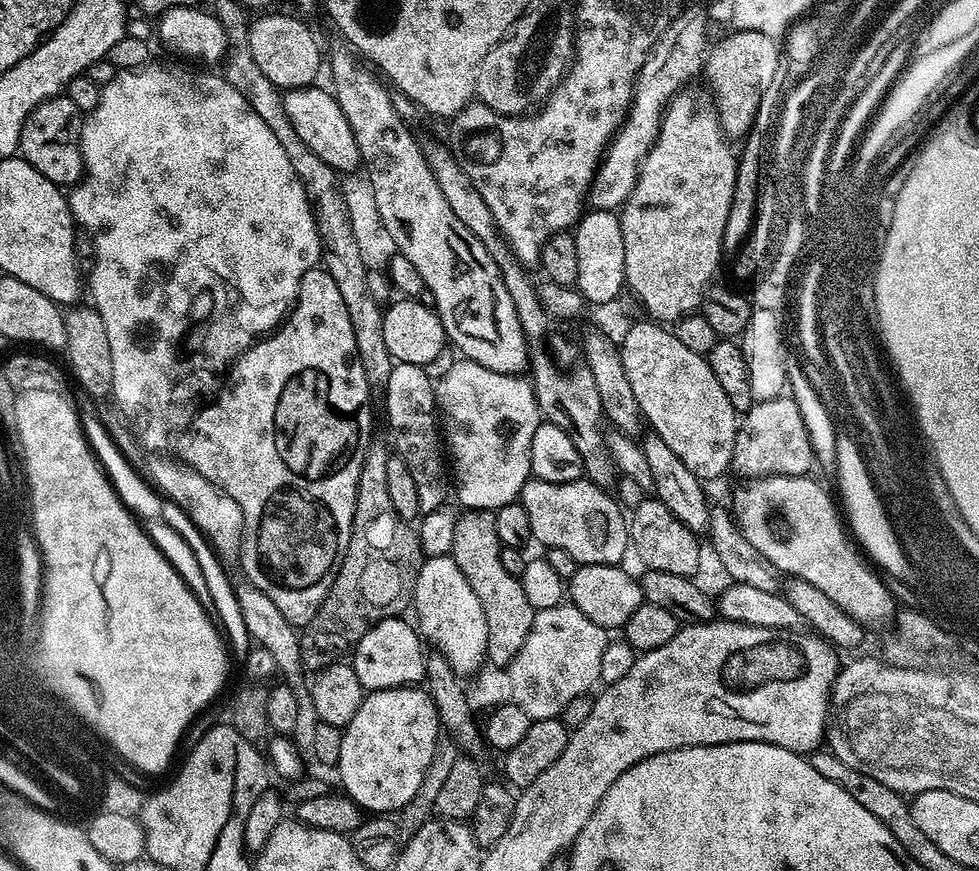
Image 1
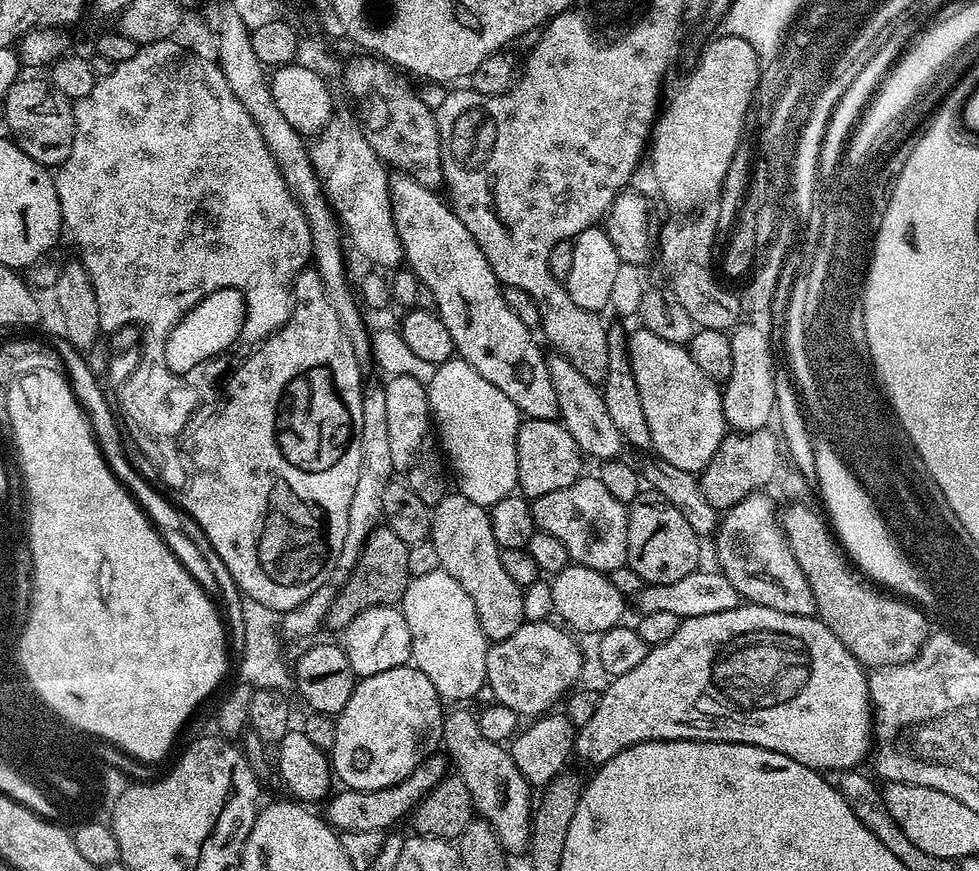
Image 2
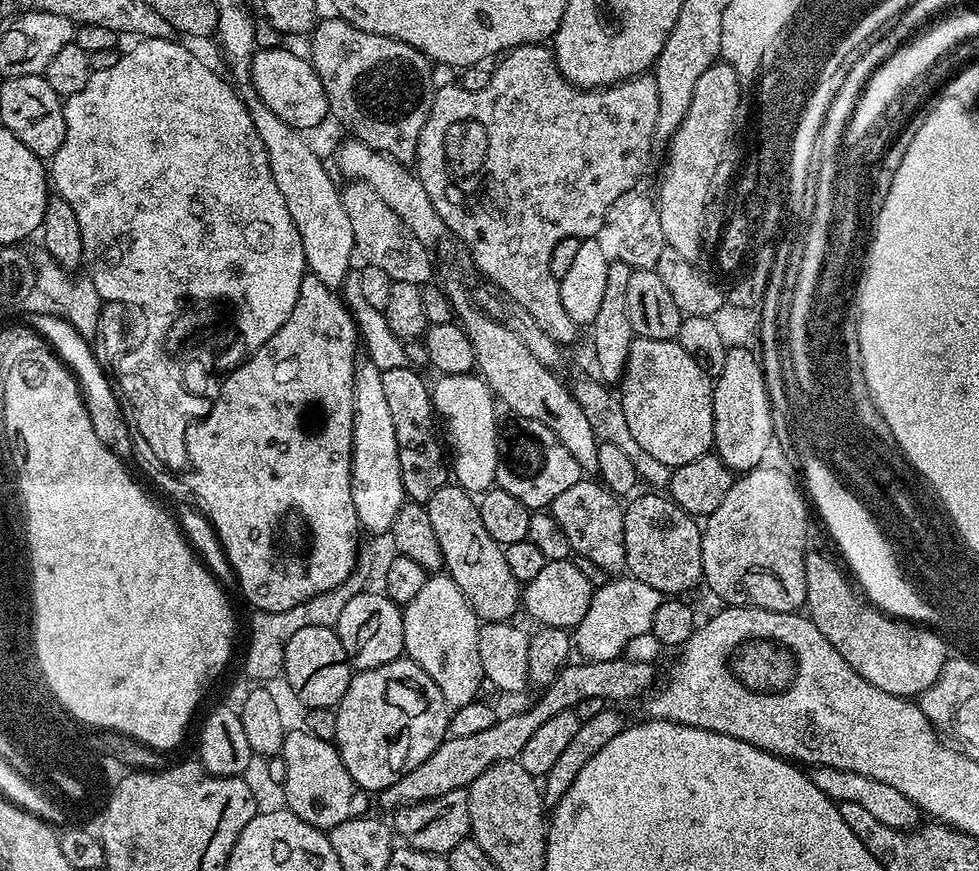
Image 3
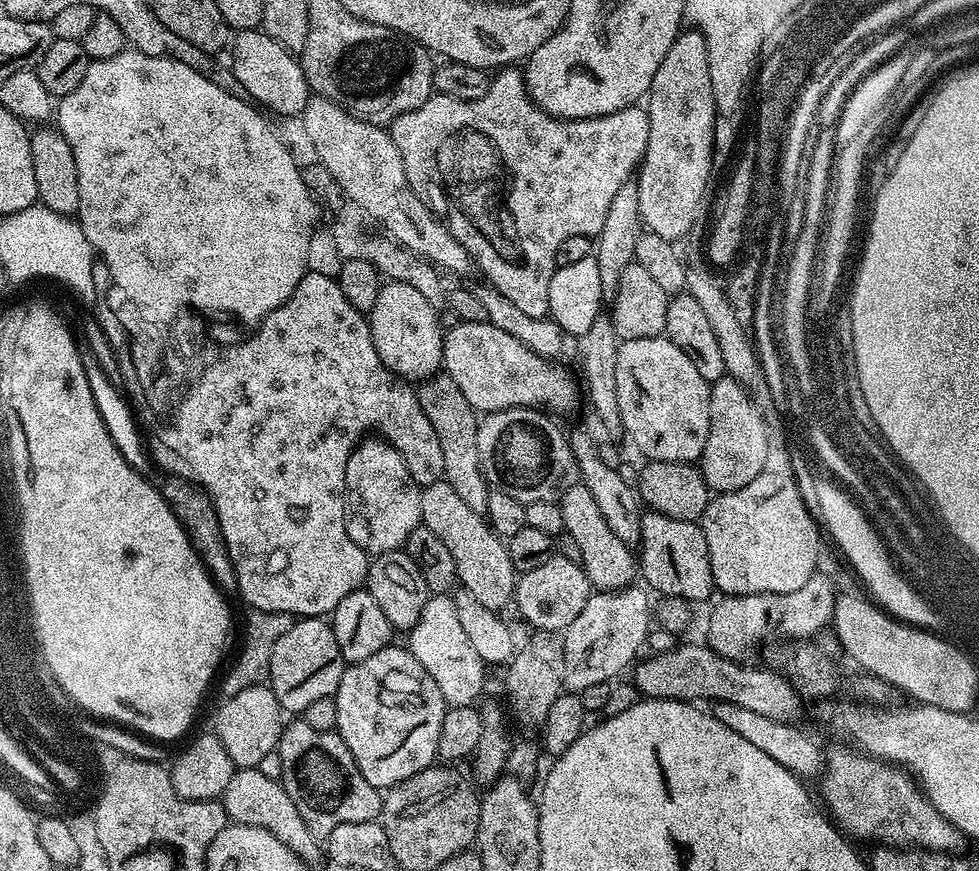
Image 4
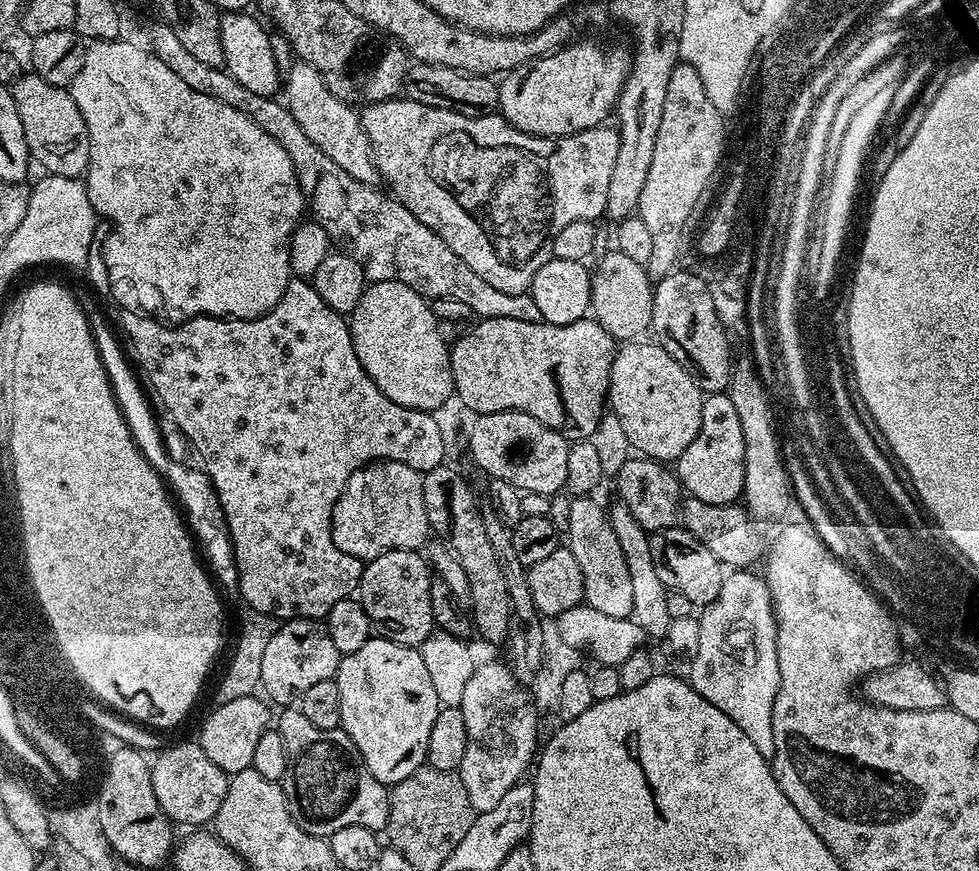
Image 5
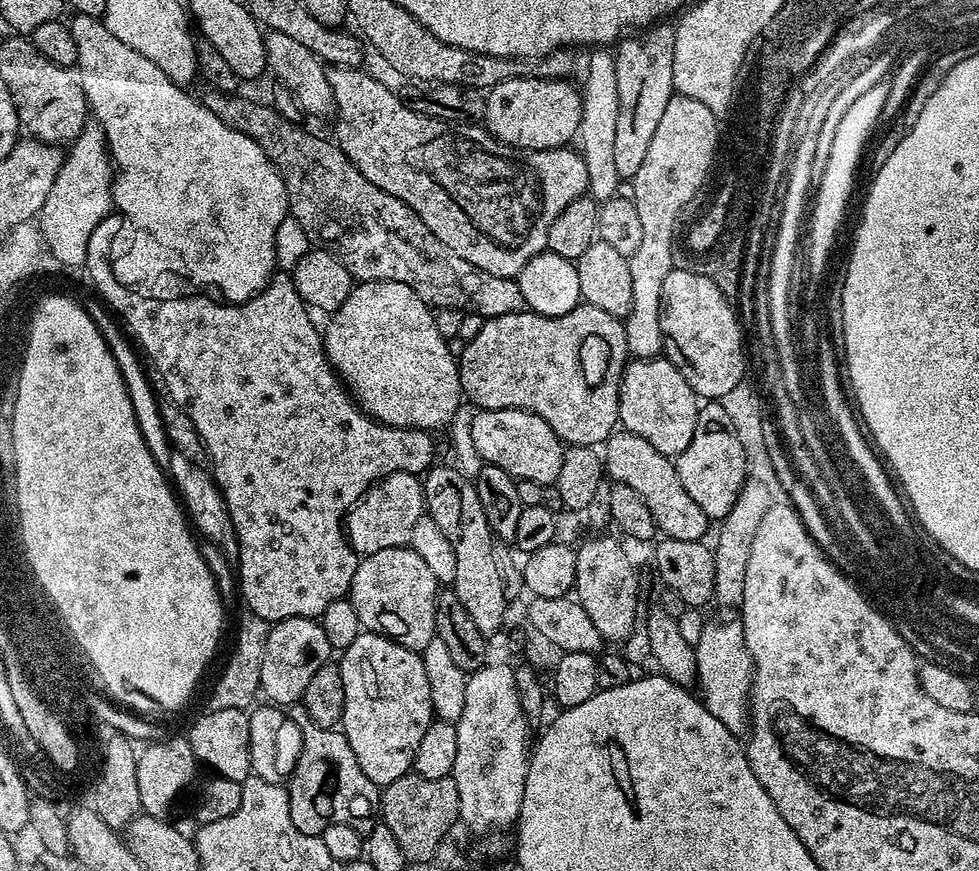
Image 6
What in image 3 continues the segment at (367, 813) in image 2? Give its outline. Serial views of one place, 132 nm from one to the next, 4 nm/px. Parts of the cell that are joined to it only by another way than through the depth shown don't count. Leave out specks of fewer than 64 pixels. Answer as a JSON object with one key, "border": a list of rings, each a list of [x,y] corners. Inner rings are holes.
{"border":[[[627,658],[579,663],[568,662],[564,665],[555,678],[542,688],[539,693],[541,696],[529,708],[512,712],[509,716],[501,715],[494,722],[494,726],[489,726],[478,734],[466,734],[462,738],[449,735],[440,743],[438,750],[434,750],[434,754],[426,758],[426,762],[414,766],[414,770],[402,774],[398,782],[380,791],[378,800],[381,806],[395,810],[405,808],[407,804],[421,804],[424,800],[438,798],[450,790],[467,790],[474,780],[494,763],[519,758],[526,742],[538,731],[542,722],[554,718],[554,714],[573,711],[576,704],[582,702],[582,698],[602,698],[605,702],[632,700],[635,696],[643,697],[657,683],[655,663],[647,664]]]}

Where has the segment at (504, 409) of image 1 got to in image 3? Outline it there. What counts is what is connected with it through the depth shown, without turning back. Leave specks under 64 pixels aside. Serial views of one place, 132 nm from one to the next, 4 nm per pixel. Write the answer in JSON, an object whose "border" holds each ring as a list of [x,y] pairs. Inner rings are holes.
{"border":[[[472,372],[441,375],[439,379],[436,385],[434,383],[431,385],[430,391],[432,407],[442,425],[442,432],[450,449],[451,475],[465,492],[483,494],[495,485],[500,461],[498,424],[496,428],[498,401],[492,395],[488,383]]]}

